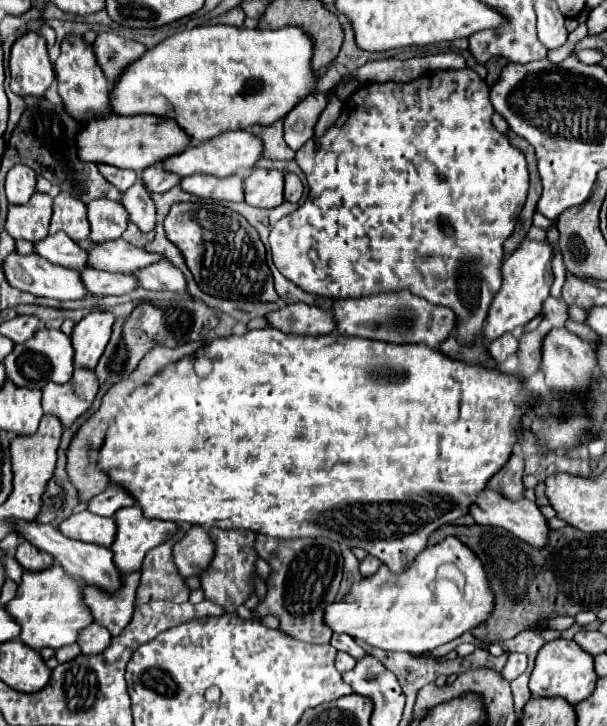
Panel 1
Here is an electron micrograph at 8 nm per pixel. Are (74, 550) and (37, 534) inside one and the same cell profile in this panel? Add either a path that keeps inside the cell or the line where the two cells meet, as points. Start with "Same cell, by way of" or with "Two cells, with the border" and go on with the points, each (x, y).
Same cell, by way of (44, 541)

